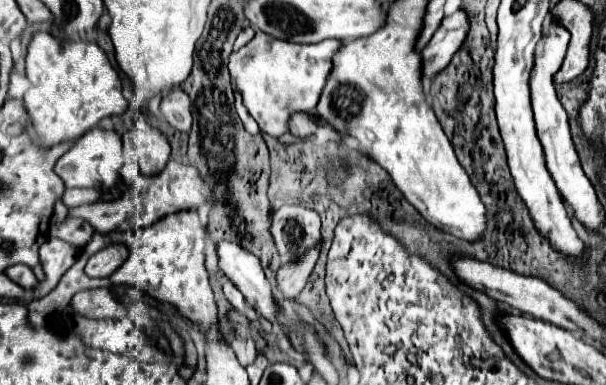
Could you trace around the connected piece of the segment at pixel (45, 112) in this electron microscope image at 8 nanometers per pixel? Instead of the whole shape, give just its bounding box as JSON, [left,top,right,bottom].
[23,31,127,147]

